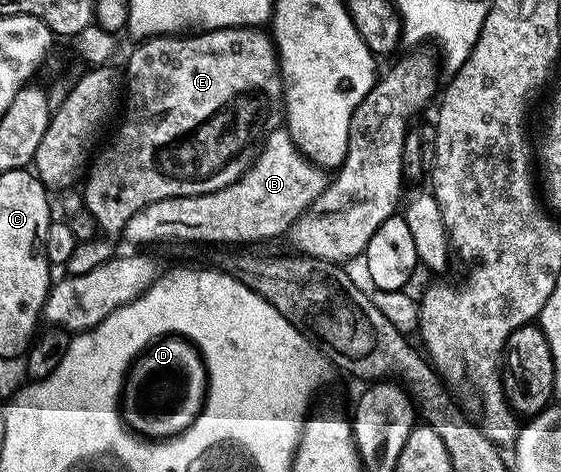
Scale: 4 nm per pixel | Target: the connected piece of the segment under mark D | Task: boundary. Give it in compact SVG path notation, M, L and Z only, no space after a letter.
M158 331L158 335L150 335L150 339L126 359L126 367L122 367L122 375L118 375L118 391L114 391L114 415L118 415L118 407L122 407L122 415L138 427L138 431L126 431L126 435L140 439L146 447L162 447L165 443L178 443L182 435L190 435L190 431L198 427L198 419L210 411L210 395L214 395L214 371L210 371L206 347L202 347L194 335L186 335L186 331Z

